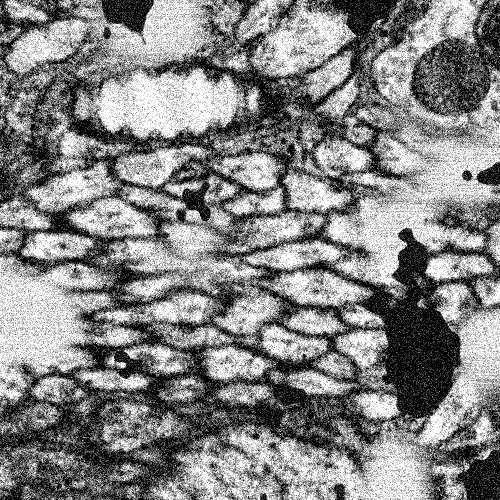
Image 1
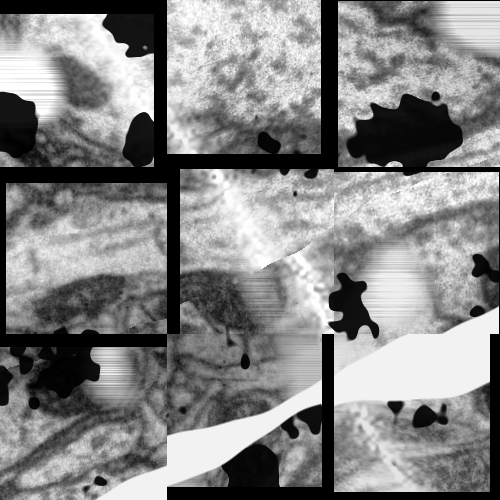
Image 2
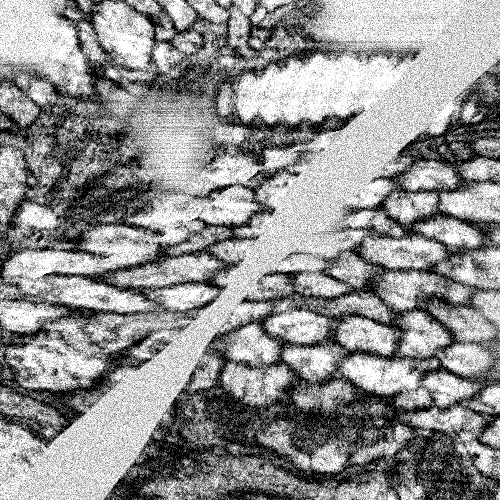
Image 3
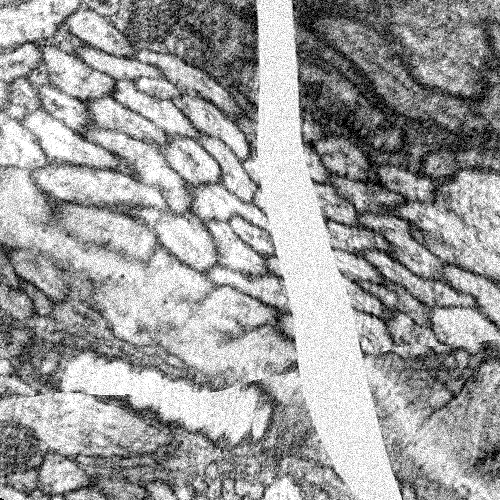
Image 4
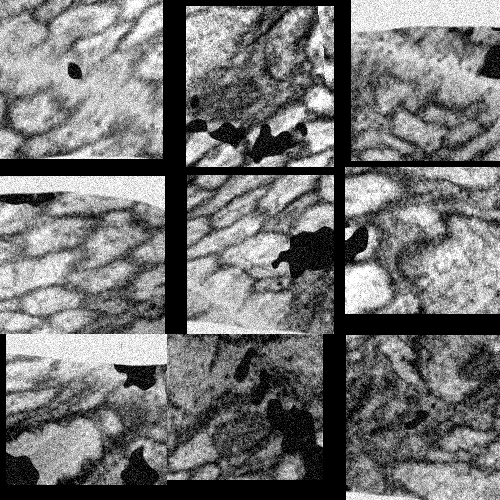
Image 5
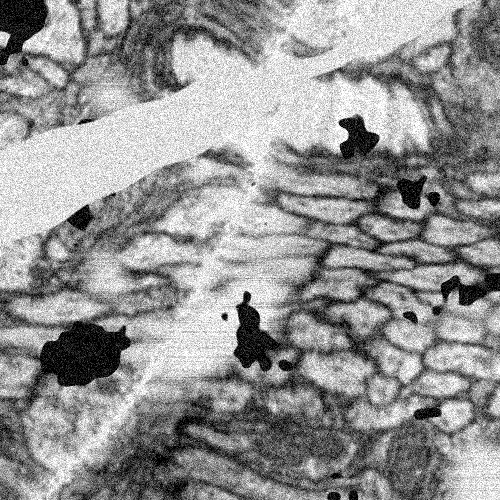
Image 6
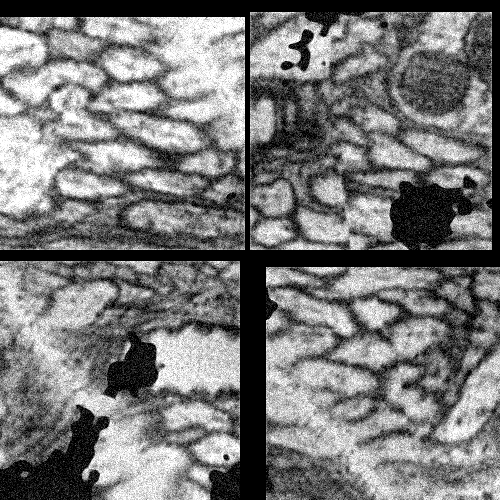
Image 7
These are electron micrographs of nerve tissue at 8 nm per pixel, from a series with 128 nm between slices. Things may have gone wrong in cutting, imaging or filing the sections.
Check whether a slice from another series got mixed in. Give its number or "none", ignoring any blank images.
2

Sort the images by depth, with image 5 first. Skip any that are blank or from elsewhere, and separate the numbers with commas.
5, 3, 6, 4, 7, 1

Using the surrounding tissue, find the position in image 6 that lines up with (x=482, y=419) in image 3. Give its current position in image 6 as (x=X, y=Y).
(x=455, y=405)

